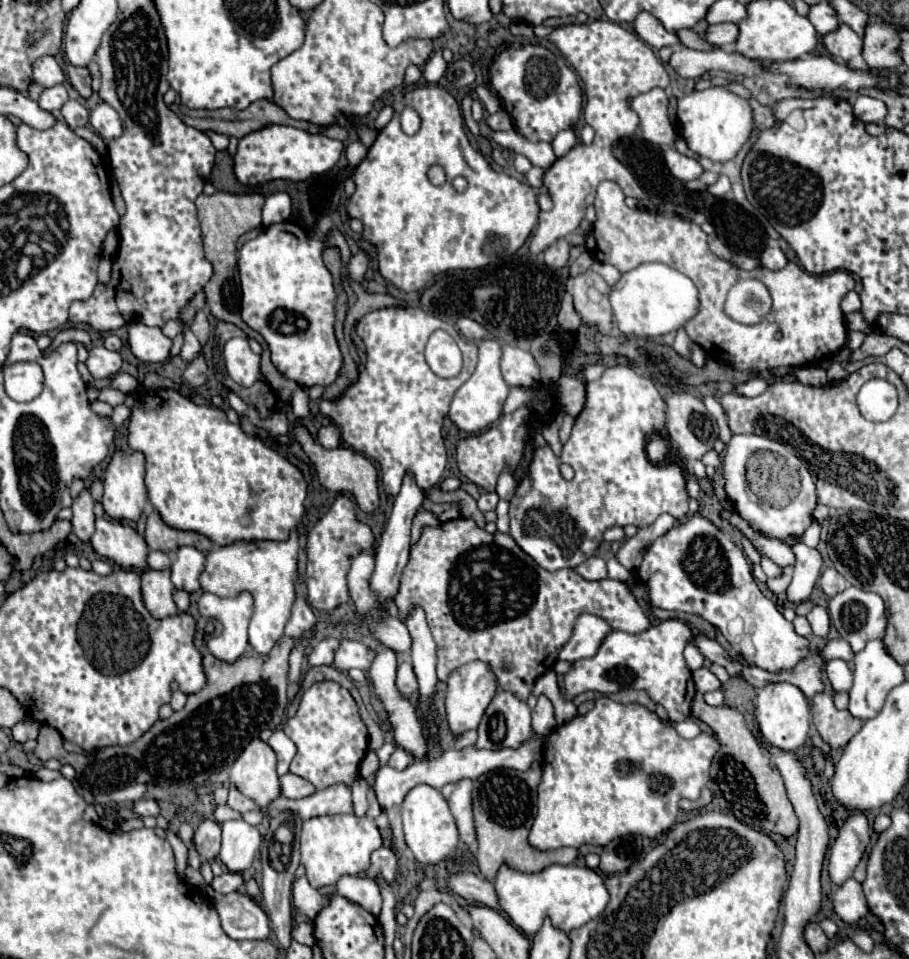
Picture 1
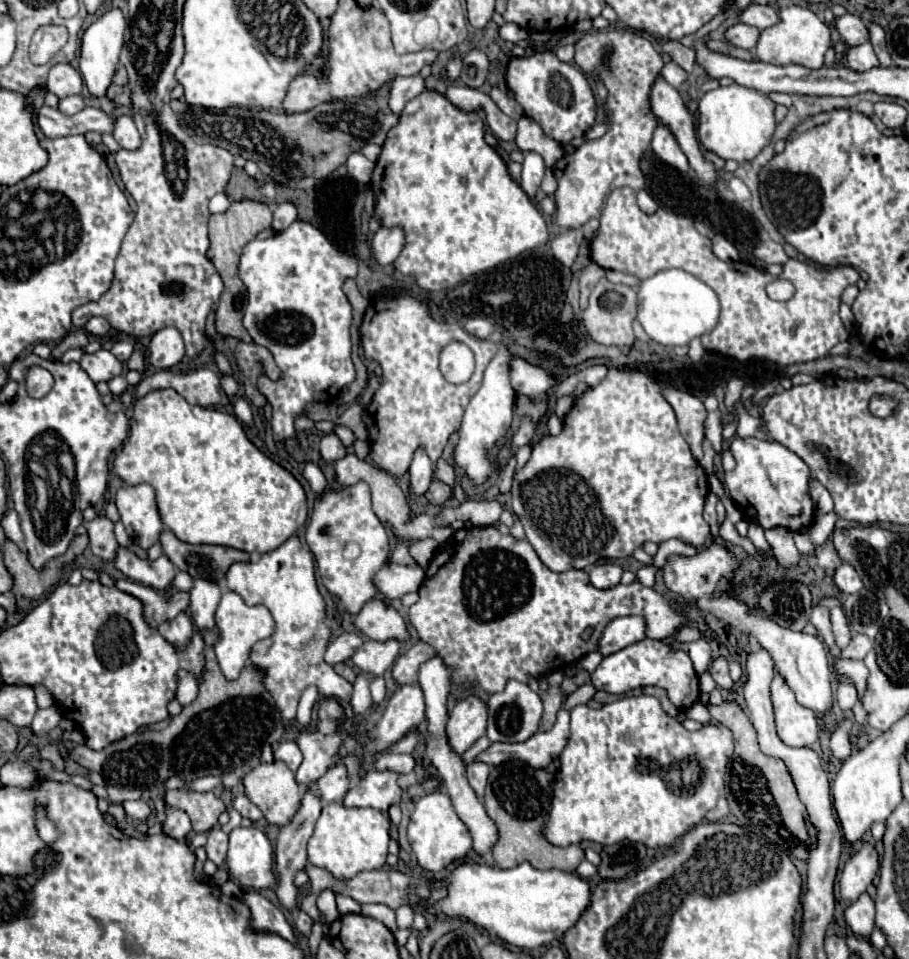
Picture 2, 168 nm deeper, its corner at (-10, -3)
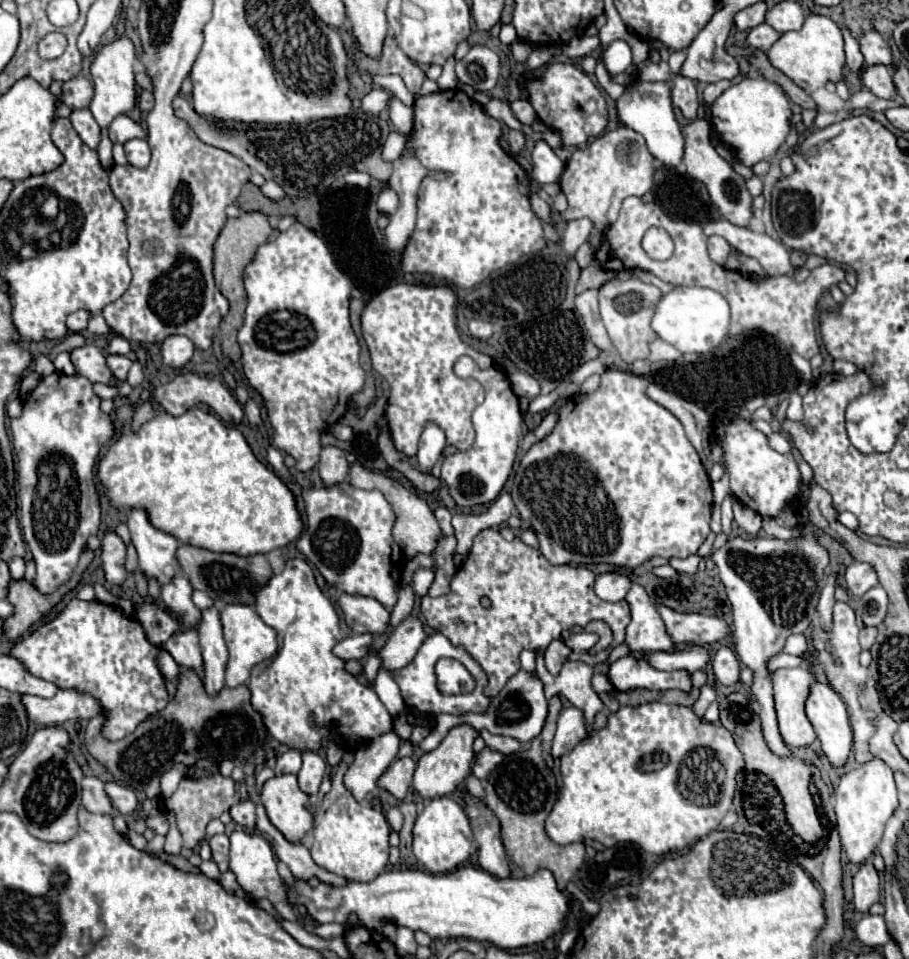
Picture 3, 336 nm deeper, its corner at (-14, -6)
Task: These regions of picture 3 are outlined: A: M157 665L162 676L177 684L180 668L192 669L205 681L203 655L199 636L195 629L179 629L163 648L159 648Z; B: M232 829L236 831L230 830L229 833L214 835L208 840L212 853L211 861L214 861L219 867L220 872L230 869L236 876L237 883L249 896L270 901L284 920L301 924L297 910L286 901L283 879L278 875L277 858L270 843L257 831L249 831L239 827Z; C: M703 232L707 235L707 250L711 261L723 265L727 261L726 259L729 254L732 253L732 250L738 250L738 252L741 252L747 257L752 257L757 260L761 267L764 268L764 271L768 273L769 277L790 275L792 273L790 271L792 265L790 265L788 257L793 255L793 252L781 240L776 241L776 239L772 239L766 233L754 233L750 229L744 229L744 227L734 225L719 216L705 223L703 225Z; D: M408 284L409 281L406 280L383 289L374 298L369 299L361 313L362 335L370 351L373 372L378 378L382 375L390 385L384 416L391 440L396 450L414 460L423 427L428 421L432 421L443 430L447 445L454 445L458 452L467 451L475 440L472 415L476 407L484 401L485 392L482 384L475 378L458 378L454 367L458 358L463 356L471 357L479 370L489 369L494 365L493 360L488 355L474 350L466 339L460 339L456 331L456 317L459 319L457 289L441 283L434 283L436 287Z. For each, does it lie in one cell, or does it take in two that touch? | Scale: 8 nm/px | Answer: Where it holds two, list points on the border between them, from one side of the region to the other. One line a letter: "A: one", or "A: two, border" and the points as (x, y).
A: two, border (162, 648), (171, 657), (180, 667)
B: two, border (229, 833), (228, 851), (229, 868)
C: two, border (707, 236), (719, 234), (732, 249)
D: one

